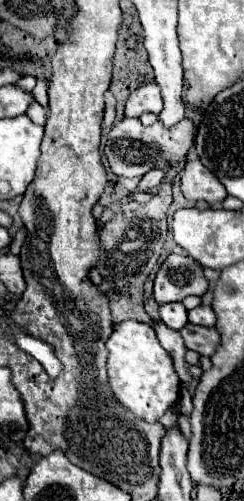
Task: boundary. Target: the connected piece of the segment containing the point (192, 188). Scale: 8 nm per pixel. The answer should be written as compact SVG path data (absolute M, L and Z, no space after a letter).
M189 158L185 168L181 170L181 192L187 200L205 200L215 206L227 198L227 190L219 182L219 178L201 164L199 158Z

